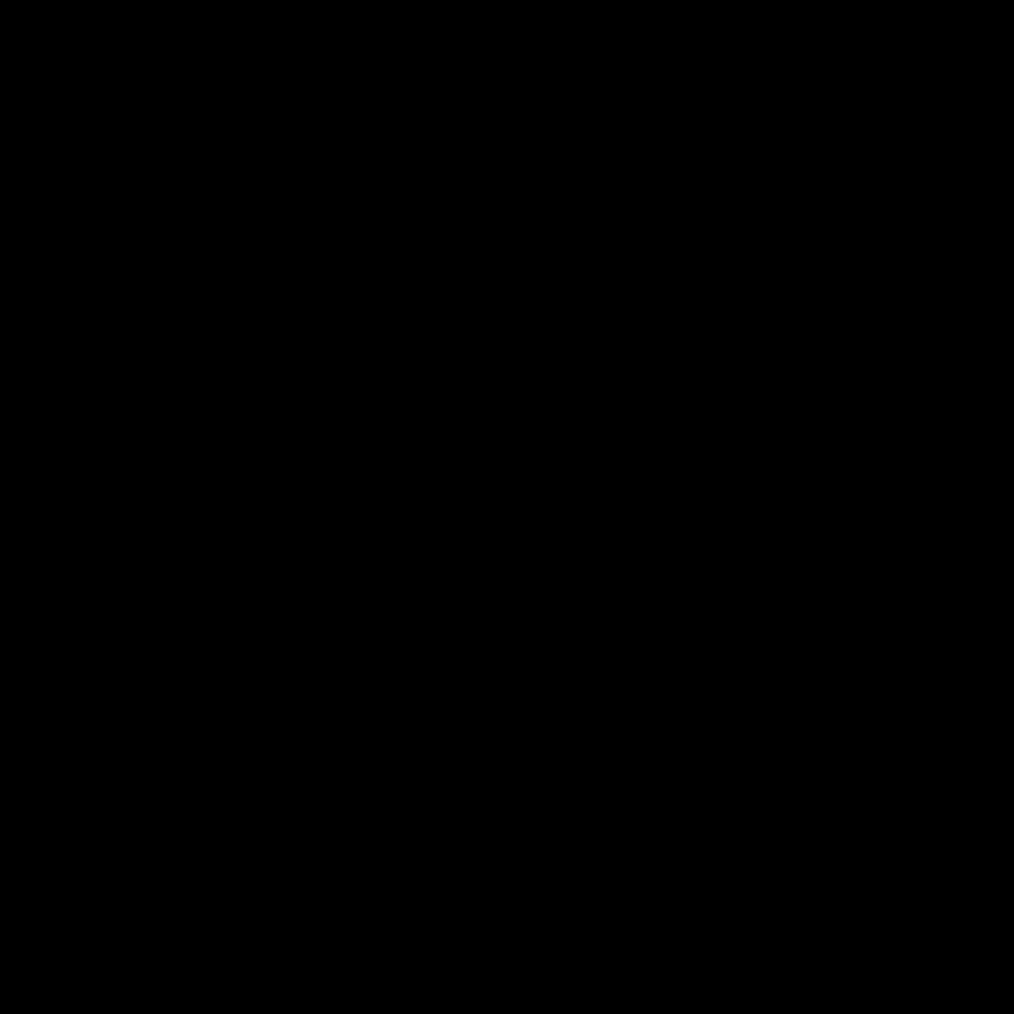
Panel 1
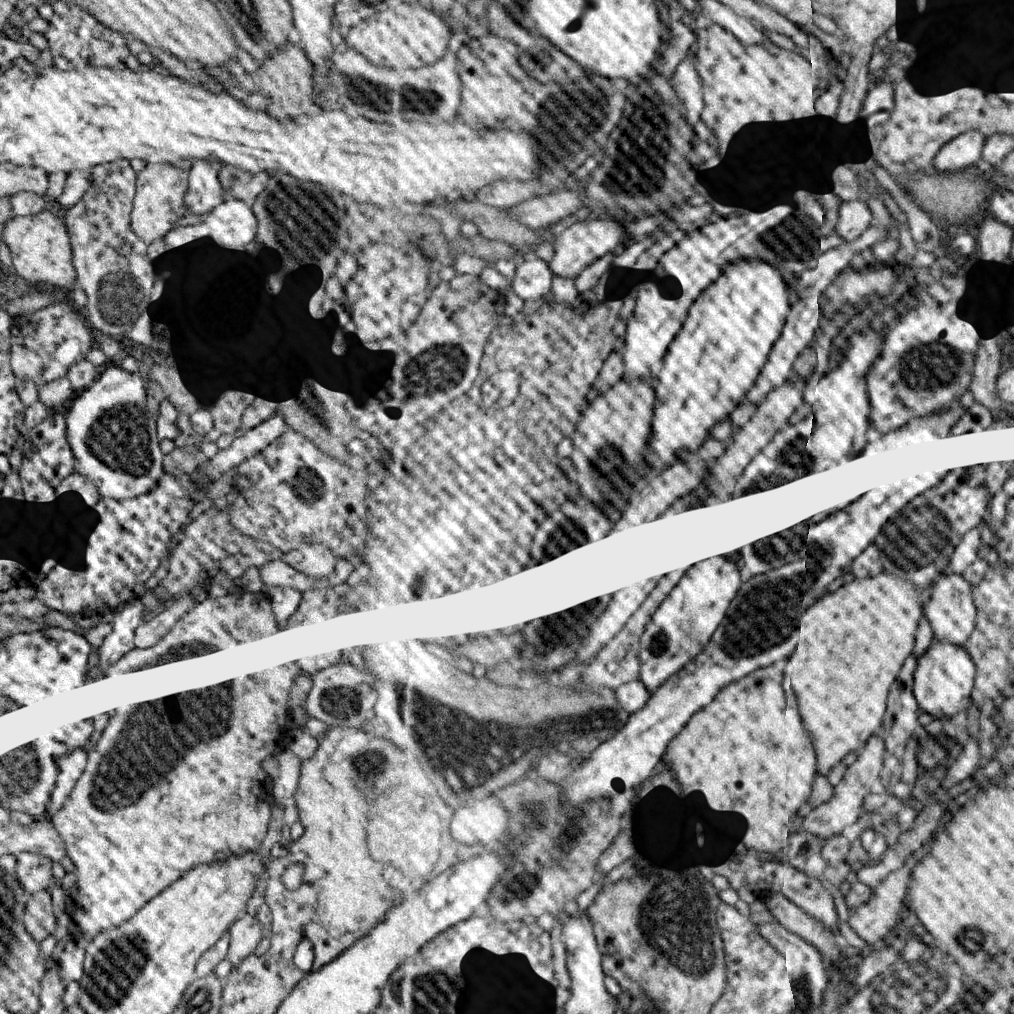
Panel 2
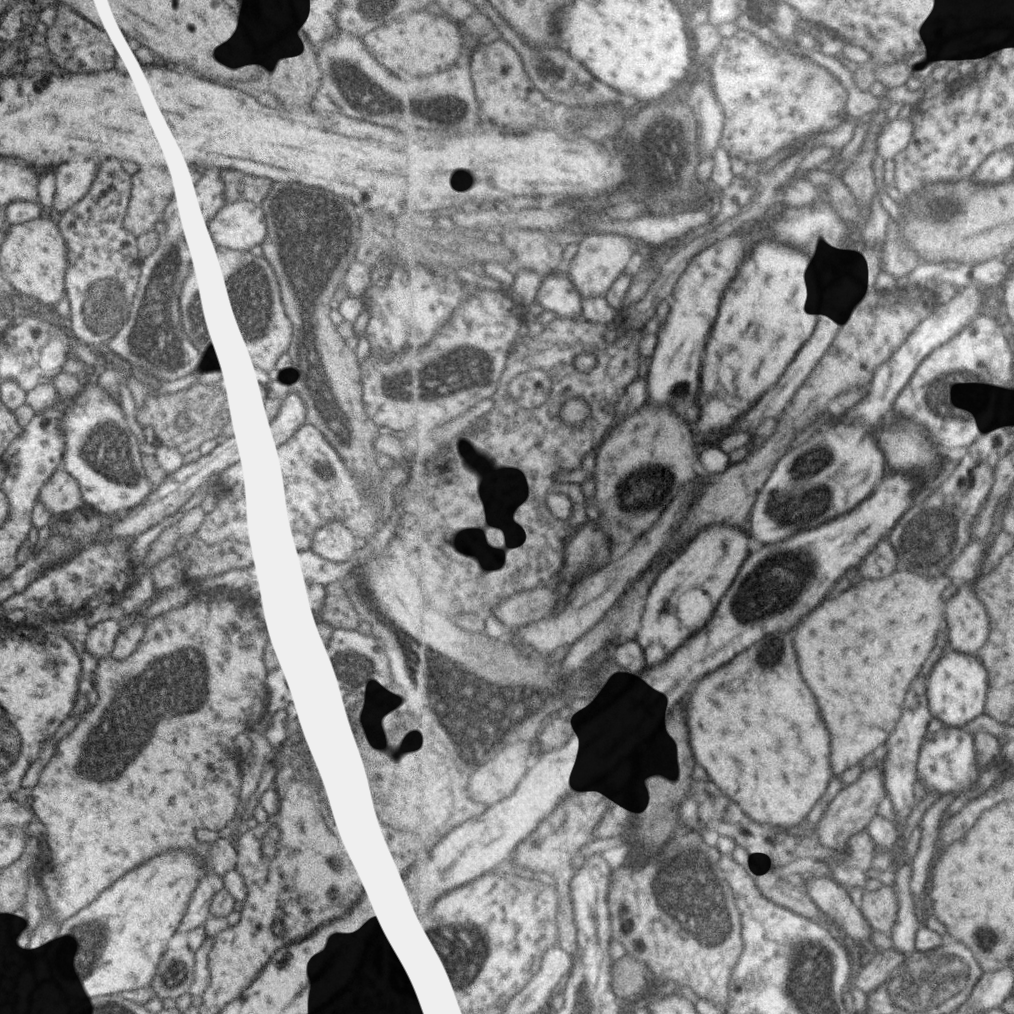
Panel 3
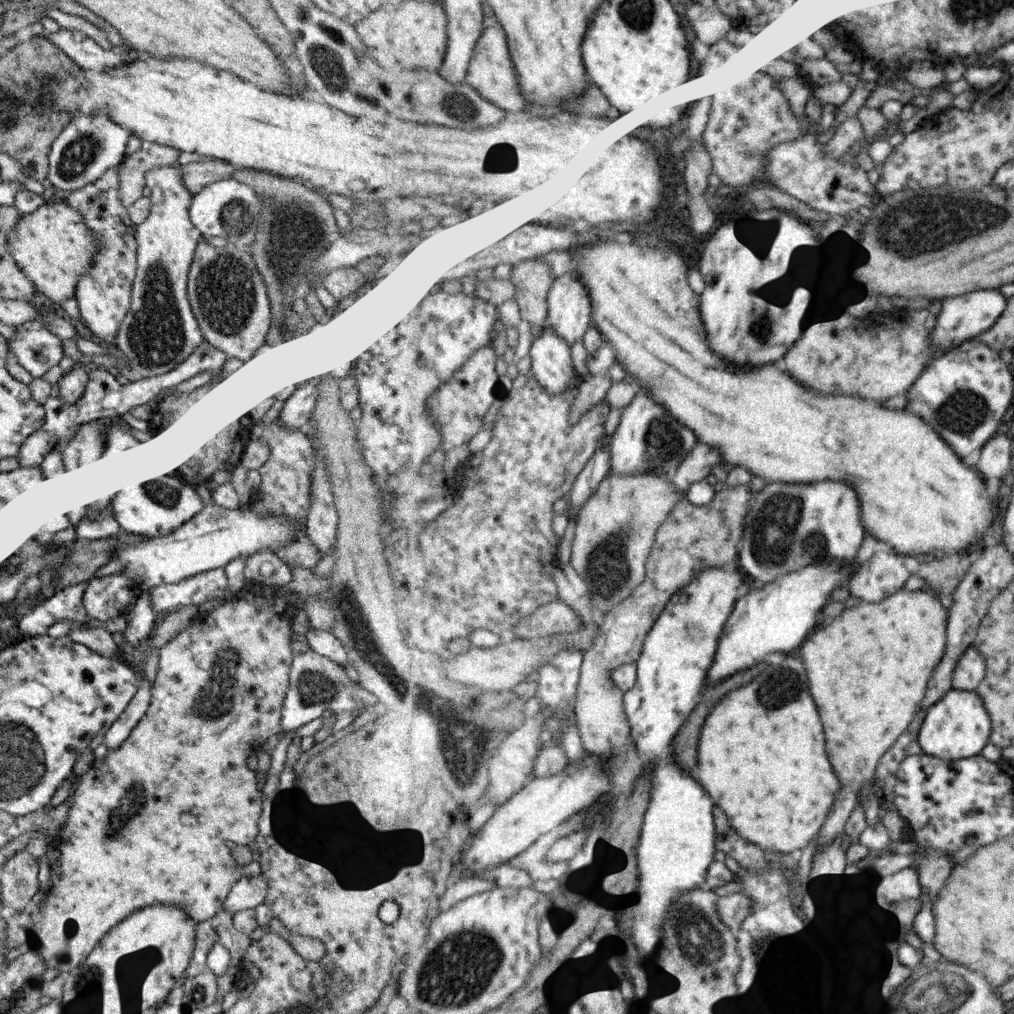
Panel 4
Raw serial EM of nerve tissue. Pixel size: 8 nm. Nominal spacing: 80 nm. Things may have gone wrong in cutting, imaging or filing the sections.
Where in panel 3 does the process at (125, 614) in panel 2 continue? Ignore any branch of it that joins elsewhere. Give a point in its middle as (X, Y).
(99, 642)

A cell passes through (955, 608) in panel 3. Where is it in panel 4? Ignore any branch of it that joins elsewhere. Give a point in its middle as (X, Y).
(971, 671)

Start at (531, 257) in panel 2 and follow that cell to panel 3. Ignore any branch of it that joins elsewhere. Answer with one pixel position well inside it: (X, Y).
(560, 294)

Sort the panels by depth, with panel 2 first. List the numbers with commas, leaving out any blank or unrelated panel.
2, 3, 4

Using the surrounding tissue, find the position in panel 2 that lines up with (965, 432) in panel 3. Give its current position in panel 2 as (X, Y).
(948, 405)

